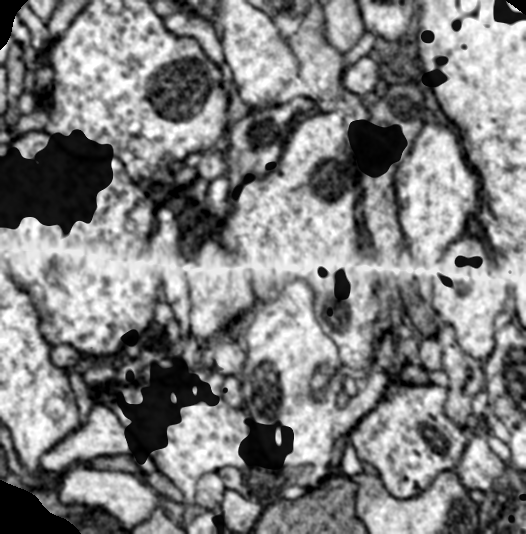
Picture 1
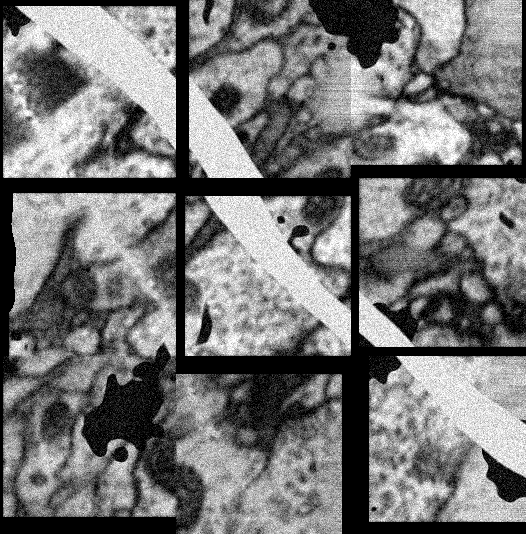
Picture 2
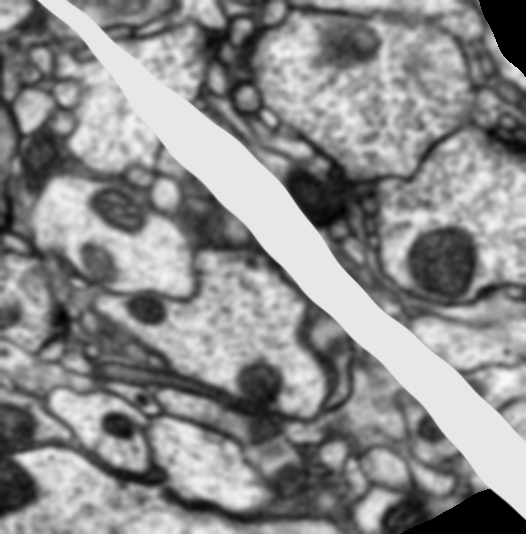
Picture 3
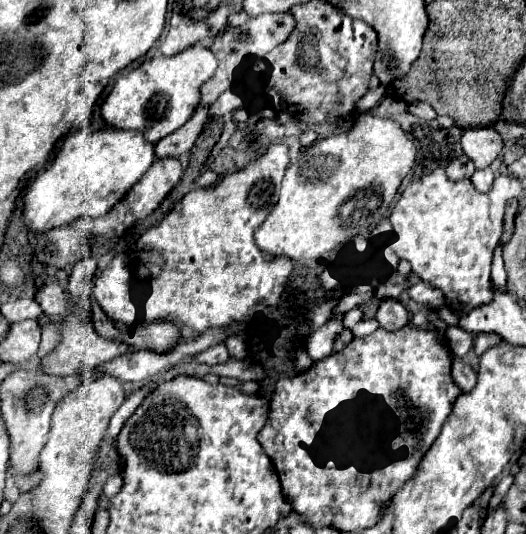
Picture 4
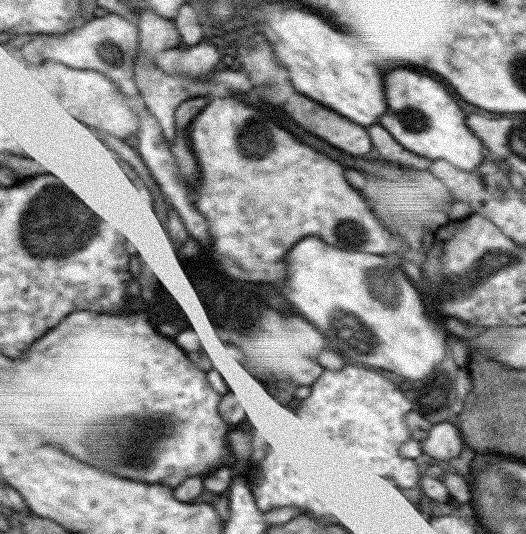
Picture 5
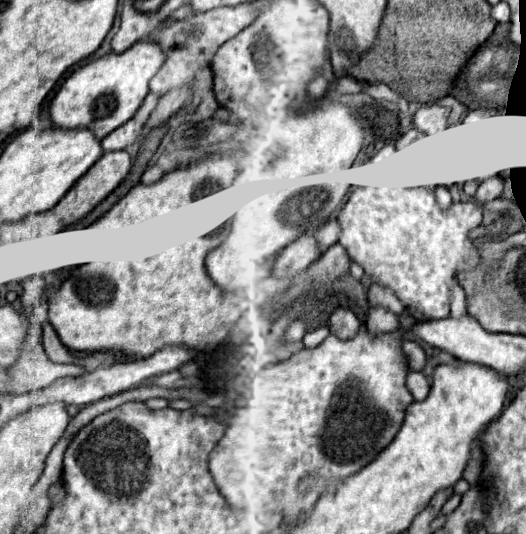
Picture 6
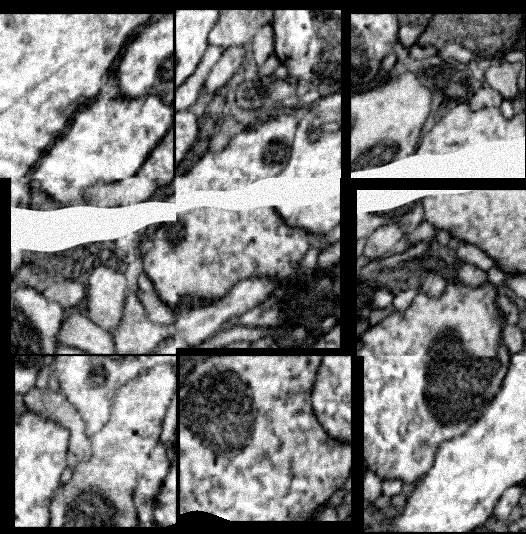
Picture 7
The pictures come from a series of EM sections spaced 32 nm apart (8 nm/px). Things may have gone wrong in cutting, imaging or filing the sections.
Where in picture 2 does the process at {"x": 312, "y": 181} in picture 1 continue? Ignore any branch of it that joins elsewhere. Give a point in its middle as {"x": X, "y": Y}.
{"x": 236, "y": 299}

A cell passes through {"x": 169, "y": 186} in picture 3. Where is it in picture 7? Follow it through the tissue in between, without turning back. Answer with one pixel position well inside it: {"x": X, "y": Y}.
{"x": 381, "y": 242}

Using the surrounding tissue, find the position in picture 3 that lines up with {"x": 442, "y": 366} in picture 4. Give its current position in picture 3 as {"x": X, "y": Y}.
{"x": 271, "y": 35}

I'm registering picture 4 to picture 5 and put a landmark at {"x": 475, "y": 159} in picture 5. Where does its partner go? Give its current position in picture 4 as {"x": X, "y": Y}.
{"x": 205, "y": 56}

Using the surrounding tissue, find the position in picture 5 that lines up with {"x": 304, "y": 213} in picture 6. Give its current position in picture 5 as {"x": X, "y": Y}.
{"x": 341, "y": 331}

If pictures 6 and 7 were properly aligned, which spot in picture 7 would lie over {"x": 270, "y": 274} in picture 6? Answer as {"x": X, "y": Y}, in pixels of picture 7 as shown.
{"x": 362, "y": 252}

